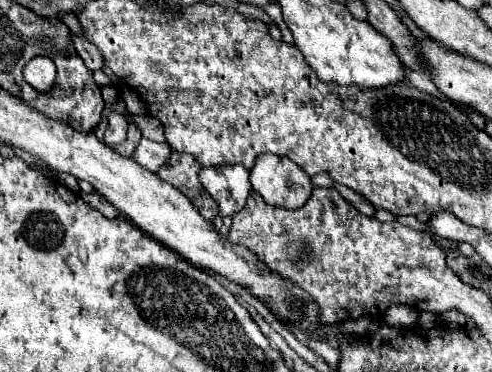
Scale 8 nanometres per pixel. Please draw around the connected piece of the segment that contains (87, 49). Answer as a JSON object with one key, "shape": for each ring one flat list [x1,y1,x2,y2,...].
{"shape":[[73,35,73,41,75,41,75,49,85,59,85,65,91,71,99,71,99,69,105,67,105,59,103,59,101,51,93,43,89,43,85,37,77,37,77,35]]}

